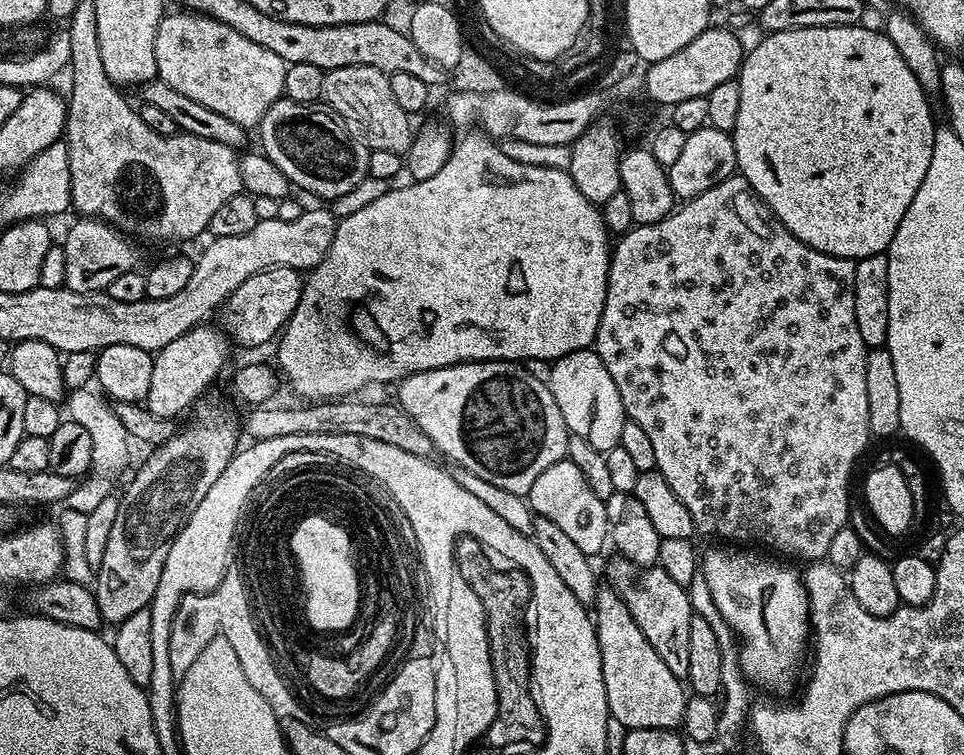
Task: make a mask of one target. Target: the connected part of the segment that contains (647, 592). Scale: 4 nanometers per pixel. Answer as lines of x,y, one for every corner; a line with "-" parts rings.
619,554
613,557
608,564
607,583
620,595
626,610
630,610
642,634
646,634
646,642
658,650
662,662
670,666
674,675
687,677
690,670
690,622
694,615
689,589
678,586
678,582
659,566
636,565

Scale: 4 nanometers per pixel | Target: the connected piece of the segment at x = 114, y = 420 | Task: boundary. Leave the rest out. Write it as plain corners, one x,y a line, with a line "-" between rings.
73,389
66,400
66,412
69,419
78,422
80,426
89,431
90,439
93,441
91,470
69,494
66,506
77,510
78,513
86,513
90,516
105,502
123,474
128,464
130,437
125,427
122,426
122,422
118,421
118,416
111,403
93,389

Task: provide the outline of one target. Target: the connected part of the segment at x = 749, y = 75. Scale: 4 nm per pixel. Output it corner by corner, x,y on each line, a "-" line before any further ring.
860,24
850,26
826,26
825,28
799,28
798,30
782,30
769,32
761,44
751,45
750,51
740,65
738,79
742,90
742,103
738,110
738,126
731,132
736,147
736,167
739,175
750,182
761,202
776,219
794,234
806,246
819,252
825,252
838,258
858,261
867,256
878,256
887,253
890,242
898,230
898,222
906,215
914,194
918,194
918,186
922,186
922,178
926,178
926,169
930,166
930,154
934,154
934,138
938,127
932,121
932,108
928,105
929,93
922,90
918,78
902,62
902,54
883,31
864,28

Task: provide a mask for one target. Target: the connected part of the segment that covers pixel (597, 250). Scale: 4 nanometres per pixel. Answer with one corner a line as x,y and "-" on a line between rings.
479,130
469,131
453,147
450,158
434,178
409,183
409,188
389,187
382,198
362,206
362,210
343,217
336,225
334,242
326,258
317,268
307,273
298,306
284,325
276,348
277,369
296,387
296,392
308,402
339,400
351,397
367,384
388,384
404,380
422,370
445,368
455,364
468,364
472,360
507,360
527,362
562,358
574,350
592,348
598,334
598,322
606,302
608,267
612,261
613,245
608,244
610,233
604,225
604,213
591,204
572,181
572,175
563,168
526,166
502,154
499,143

